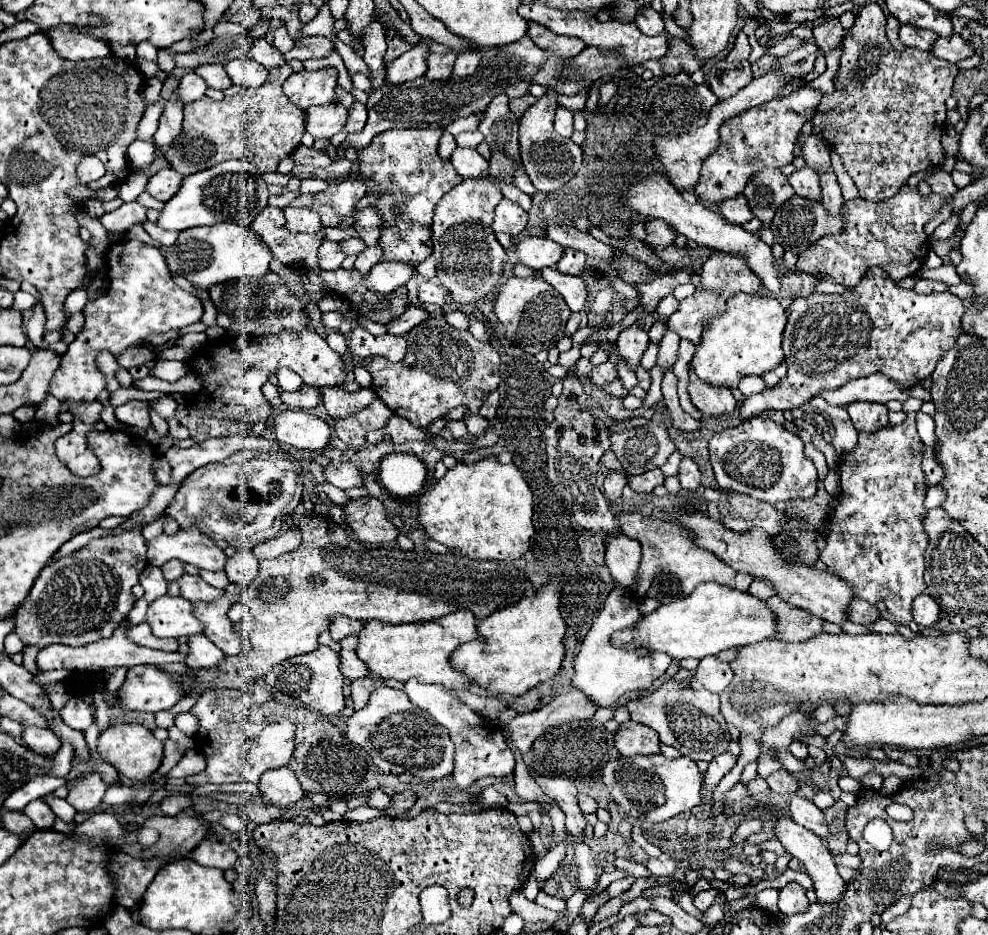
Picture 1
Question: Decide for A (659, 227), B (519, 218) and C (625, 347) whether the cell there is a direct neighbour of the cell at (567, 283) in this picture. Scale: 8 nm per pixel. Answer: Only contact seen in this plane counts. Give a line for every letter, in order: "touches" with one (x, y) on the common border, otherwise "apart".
A: apart
B: apart
C: apart

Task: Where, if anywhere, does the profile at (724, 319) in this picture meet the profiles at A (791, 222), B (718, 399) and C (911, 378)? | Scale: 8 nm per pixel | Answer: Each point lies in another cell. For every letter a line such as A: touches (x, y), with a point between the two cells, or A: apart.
A: apart
B: touches (708, 382)
C: touches (783, 336)

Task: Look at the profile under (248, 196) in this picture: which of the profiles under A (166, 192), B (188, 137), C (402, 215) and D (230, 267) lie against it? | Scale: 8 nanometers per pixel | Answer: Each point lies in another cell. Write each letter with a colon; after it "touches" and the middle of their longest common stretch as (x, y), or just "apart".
A: touches (176, 191)
B: touches (227, 160)
C: apart
D: touches (216, 224)

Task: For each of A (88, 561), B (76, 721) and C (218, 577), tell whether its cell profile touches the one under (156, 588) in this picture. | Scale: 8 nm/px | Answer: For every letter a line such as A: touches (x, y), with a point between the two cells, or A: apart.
A: touches (141, 572)
B: apart
C: apart

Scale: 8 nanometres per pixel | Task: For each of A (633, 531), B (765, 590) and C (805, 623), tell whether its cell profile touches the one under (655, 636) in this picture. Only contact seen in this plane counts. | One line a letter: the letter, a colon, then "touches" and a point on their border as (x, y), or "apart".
A: touches (718, 584)
B: touches (756, 597)
C: touches (775, 617)

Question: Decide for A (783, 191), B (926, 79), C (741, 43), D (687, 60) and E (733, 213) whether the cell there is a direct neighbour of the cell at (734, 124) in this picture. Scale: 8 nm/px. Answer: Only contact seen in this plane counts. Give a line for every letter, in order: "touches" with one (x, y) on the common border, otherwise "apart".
A: touches (758, 173)
B: touches (816, 107)
C: apart
D: apart
E: touches (728, 198)

